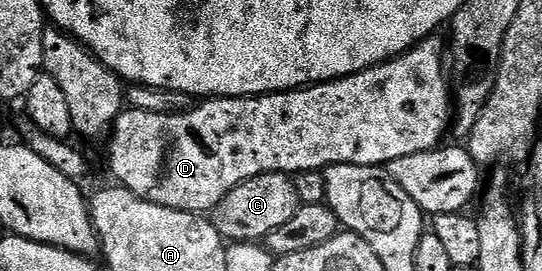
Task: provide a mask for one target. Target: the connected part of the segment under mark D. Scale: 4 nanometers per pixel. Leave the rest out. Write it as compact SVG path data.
M441 35L427 36L425 40L403 52L401 56L393 60L386 60L383 64L377 64L374 68L365 68L363 72L357 72L351 76L345 76L339 80L328 80L324 84L312 84L297 90L288 92L270 92L267 96L239 96L237 98L206 98L190 112L169 116L164 113L146 113L144 110L130 108L124 110L114 119L113 129L108 137L110 143L110 172L115 176L121 187L132 190L140 198L148 202L156 202L160 206L168 206L172 210L184 210L209 214L214 207L240 182L248 178L256 178L256 174L265 172L284 172L293 174L304 170L325 170L334 164L359 164L360 166L385 166L396 158L404 158L412 154L427 152L439 147L443 143L442 135L448 132L448 125L452 120L452 93L448 83L447 73L444 71L444 40Z

